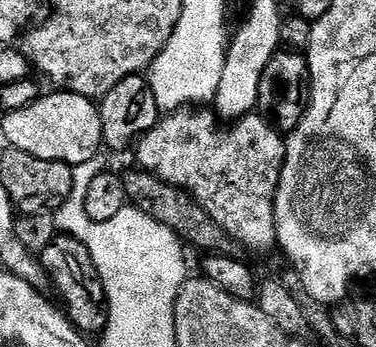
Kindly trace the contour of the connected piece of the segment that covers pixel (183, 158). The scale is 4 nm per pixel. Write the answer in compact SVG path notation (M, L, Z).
M186 107L170 112L168 115L162 116L157 122L157 126L151 131L147 131L145 136L137 142L135 146L135 154L137 153L136 164L144 169L147 173L155 173L158 177L162 177L167 183L171 183L175 187L185 189L199 203L199 207L203 207L203 211L207 211L207 215L211 215L211 219L215 219L215 223L219 223L219 227L223 227L223 231L227 231L227 235L237 242L242 250L250 249L253 253L269 253L278 248L277 228L275 227L275 195L279 187L279 179L283 171L285 163L285 142L286 138L264 117L260 115L250 115L234 120L228 127L230 129L220 129L219 118L212 108L209 107Z

